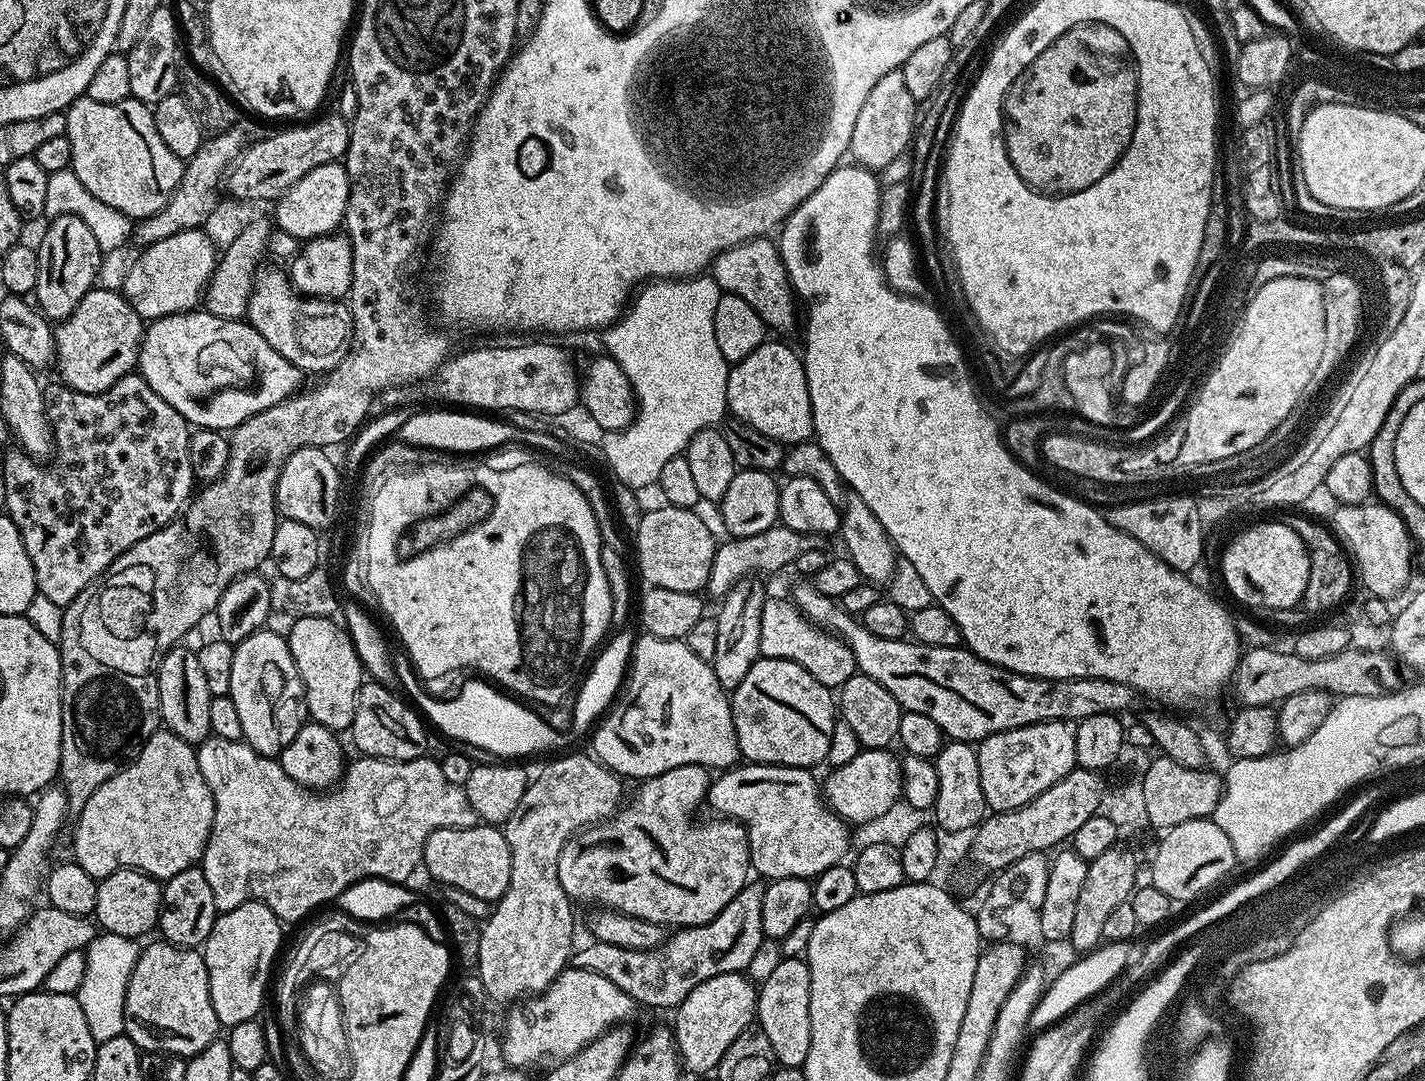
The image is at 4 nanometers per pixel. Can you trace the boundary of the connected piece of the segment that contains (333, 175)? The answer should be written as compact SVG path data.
M343 163L314 166L310 174L298 178L298 182L294 182L294 186L290 186L288 191L275 201L275 227L279 231L281 228L286 235L293 236L294 239L300 240L299 242L310 241L315 236L331 236L344 223L351 189L348 171L344 169Z

